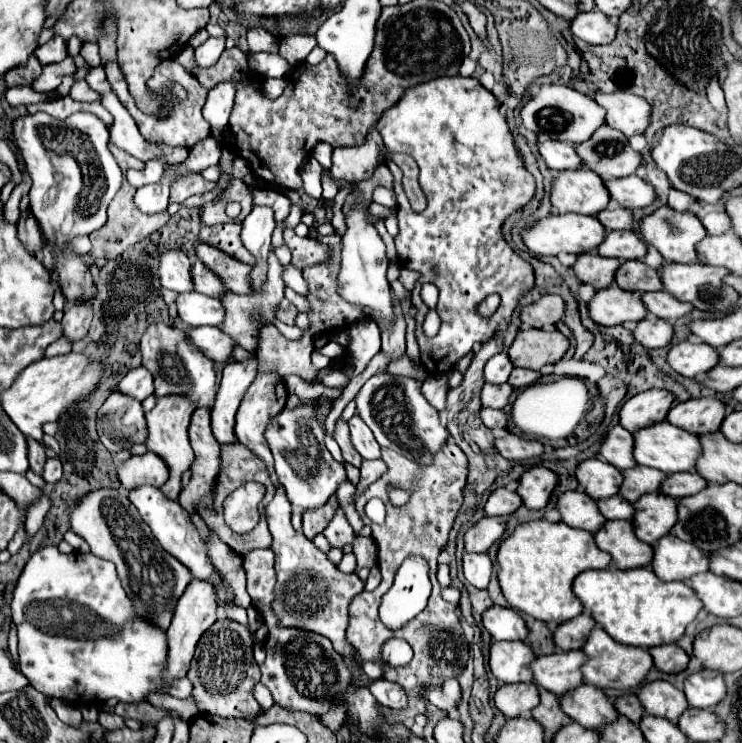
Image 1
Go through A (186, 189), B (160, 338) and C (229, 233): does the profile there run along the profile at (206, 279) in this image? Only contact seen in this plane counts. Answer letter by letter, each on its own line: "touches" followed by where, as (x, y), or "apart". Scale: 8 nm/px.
A: apart
B: apart
C: apart

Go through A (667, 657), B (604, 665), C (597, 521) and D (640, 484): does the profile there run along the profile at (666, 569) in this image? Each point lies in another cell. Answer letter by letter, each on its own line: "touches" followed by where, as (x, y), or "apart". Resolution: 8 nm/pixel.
A: apart
B: apart
C: apart
D: apart

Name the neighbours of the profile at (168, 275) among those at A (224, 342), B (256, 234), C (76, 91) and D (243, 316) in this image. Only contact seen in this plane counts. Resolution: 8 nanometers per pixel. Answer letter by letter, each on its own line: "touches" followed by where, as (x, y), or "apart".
A: apart
B: apart
C: apart
D: apart

